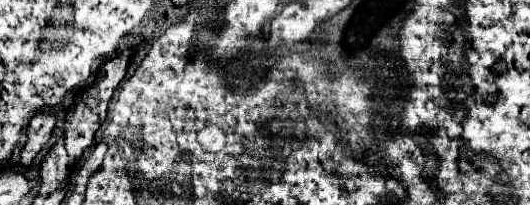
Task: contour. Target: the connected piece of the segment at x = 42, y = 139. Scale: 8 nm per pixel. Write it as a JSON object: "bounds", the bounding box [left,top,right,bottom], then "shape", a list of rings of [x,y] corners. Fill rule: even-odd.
{"bounds":[20,114,56,166],"shape":[[[36,114],[30,120],[28,140],[26,140],[24,148],[20,150],[20,164],[22,166],[30,166],[34,162],[34,158],[38,156],[42,146],[50,140],[54,124],[56,124],[56,118],[50,116],[50,114]]]}

